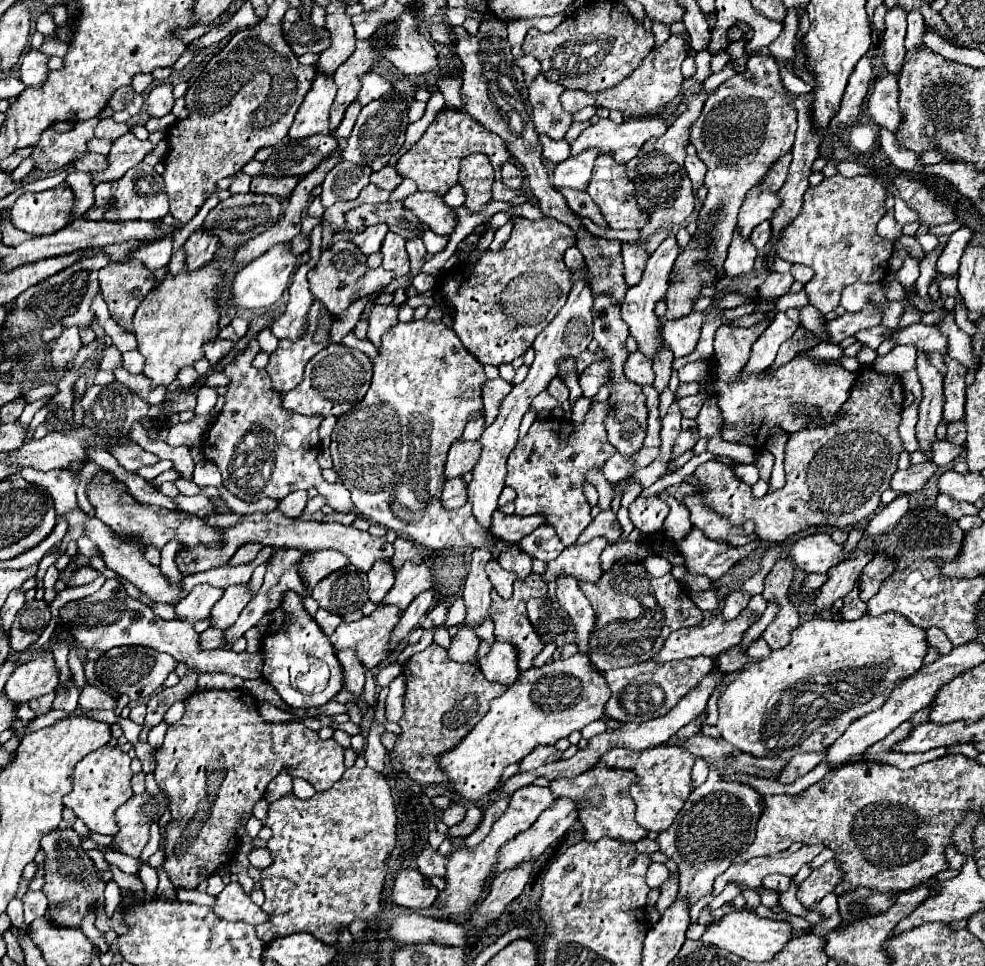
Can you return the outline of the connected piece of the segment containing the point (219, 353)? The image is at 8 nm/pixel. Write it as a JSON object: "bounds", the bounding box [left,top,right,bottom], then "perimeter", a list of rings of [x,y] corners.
{"bounds":[204,339,234,365],"perimeter":[[[216,339],[216,341],[210,341],[204,345],[204,357],[212,363],[212,365],[218,365],[230,351],[232,351],[234,343],[232,341],[224,341],[224,339]]]}

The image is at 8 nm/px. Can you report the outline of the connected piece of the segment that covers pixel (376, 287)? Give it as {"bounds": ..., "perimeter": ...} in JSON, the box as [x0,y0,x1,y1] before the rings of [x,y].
{"bounds":[358,267,394,299],"perimeter":[[[382,267],[370,269],[370,273],[366,273],[366,277],[362,277],[362,285],[358,285],[358,299],[364,297],[364,295],[372,295],[374,291],[380,291],[392,279],[394,279],[392,271],[386,271]]]}

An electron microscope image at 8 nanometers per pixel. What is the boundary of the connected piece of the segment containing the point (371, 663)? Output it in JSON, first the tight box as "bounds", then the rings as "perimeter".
{"bounds":[332,605,398,669],"perimeter":[[[392,605],[378,607],[368,617],[362,617],[356,623],[342,623],[332,635],[336,651],[354,649],[360,663],[371,669],[384,661],[391,652],[388,647],[390,633],[398,623],[398,609]]]}

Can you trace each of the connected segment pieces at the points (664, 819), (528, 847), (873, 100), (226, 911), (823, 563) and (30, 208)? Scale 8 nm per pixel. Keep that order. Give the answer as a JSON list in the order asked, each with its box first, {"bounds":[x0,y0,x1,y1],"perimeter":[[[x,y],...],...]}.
[{"bounds":[600,747,692,831],"perimeter":[[[624,747],[608,749],[600,759],[608,769],[632,771],[638,783],[630,785],[630,795],[636,803],[636,821],[648,831],[664,831],[672,825],[674,817],[692,793],[692,755],[682,747],[652,747],[644,751],[632,751]]]},{"bounds":[494,797,578,873],"perimeter":[[[560,797],[554,801],[554,805],[550,809],[546,809],[536,821],[534,825],[528,829],[528,831],[522,831],[518,833],[514,839],[506,841],[498,853],[496,853],[496,863],[494,863],[494,873],[502,873],[502,871],[508,871],[508,869],[516,869],[518,865],[530,861],[530,859],[536,859],[540,857],[554,841],[558,841],[566,831],[568,827],[578,819],[578,813],[576,813],[576,805],[566,799],[566,797]]]},{"bounds":[868,73,902,133],"perimeter":[[[892,73],[874,81],[872,93],[868,95],[868,109],[874,123],[896,133],[902,121],[902,113],[898,109],[898,83]]]},{"bounds":[214,883,266,925],"perimeter":[[[228,883],[220,895],[216,895],[214,913],[226,921],[246,921],[260,925],[266,921],[266,913],[250,901],[240,883]]]},{"bounds":[786,533,848,573],"perimeter":[[[828,533],[806,535],[790,543],[786,555],[798,569],[806,573],[826,573],[838,561],[848,557],[848,553],[844,553],[842,547],[836,545]]]},{"bounds":[10,183,74,235],"perimeter":[[[66,183],[40,193],[24,193],[10,209],[10,221],[30,235],[50,235],[68,225],[72,203],[74,195]]]}]

